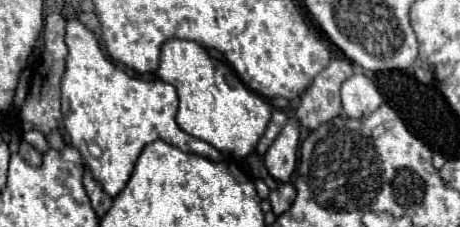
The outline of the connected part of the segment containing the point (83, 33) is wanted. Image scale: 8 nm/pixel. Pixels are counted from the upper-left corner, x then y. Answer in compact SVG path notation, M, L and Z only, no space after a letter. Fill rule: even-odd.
M67 20L67 36L65 36L69 56L67 56L67 70L61 80L61 110L63 110L63 124L65 130L69 128L71 144L81 152L85 166L91 170L91 176L101 184L101 188L113 198L117 196L141 154L141 150L155 142L157 138L177 146L183 152L199 154L203 158L211 158L213 162L221 160L221 152L215 150L211 144L183 132L177 122L177 92L167 82L145 82L133 78L125 72L119 72L103 54L99 40L79 22ZM95 142L101 148L101 156L93 158L87 146Z

